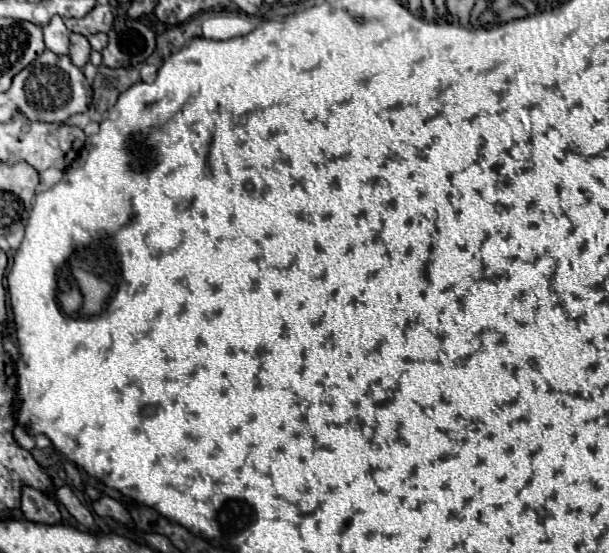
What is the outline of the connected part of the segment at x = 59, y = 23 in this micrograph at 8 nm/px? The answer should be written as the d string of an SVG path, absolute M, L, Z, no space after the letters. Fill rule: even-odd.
M54 16L48 26L44 26L44 44L54 54L68 54L68 28L64 26L64 20L60 16Z

